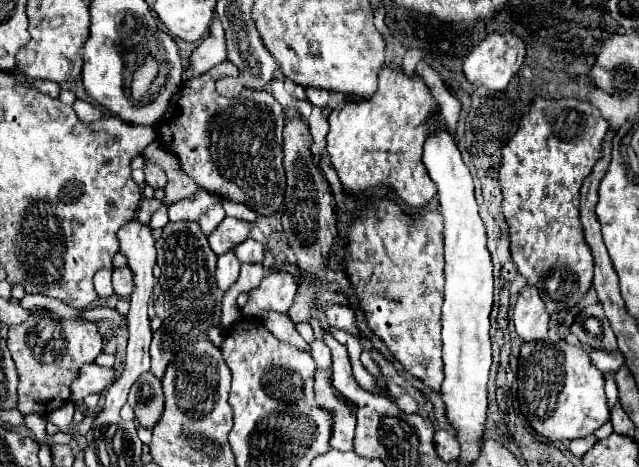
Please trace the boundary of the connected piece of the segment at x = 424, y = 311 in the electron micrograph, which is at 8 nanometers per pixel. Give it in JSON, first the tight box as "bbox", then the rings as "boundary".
{"bbox":[344,199,444,389],"boundary":[[[376,199],[376,201],[370,201],[368,207],[364,211],[358,213],[358,217],[354,219],[350,231],[348,231],[348,237],[350,237],[350,247],[348,247],[348,253],[344,257],[346,261],[346,271],[352,279],[352,285],[354,285],[354,293],[358,295],[358,301],[360,301],[360,307],[364,309],[366,313],[366,321],[370,325],[370,329],[388,345],[390,353],[404,365],[404,369],[416,377],[420,377],[426,385],[430,385],[432,389],[438,389],[442,385],[442,339],[440,339],[440,327],[442,327],[442,297],[444,297],[444,245],[442,245],[442,215],[438,211],[429,211],[425,215],[404,215],[400,211],[400,207],[392,201],[386,201],[386,199]]]}

